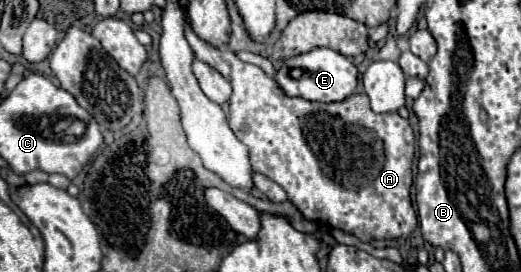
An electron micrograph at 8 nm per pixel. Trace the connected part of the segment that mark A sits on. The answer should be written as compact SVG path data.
M186 25L186 39L196 59L212 65L232 83L230 129L248 147L252 169L278 183L306 219L342 229L360 241L408 237L416 229L418 219L410 201L414 131L406 119L398 113L374 113L366 95L350 95L340 103L314 103L302 97L288 97L276 85L276 79L268 77L260 67L240 61L232 51L216 49L198 39L190 25Z

